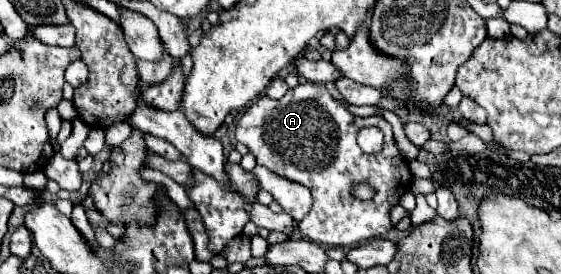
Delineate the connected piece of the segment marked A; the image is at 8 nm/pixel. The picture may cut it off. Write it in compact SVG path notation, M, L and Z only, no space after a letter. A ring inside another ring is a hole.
M298 84L280 100L258 96L236 124L236 140L248 146L260 166L282 178L290 178L312 192L314 204L310 216L298 222L298 230L306 240L316 244L354 246L360 240L384 236L394 228L390 210L412 186L412 172L394 142L392 126L380 116L352 116L330 96L324 84ZM364 126L376 126L384 132L382 152L364 154L360 150L356 134ZM356 182L370 182L378 194L368 202L352 198L350 188Z

